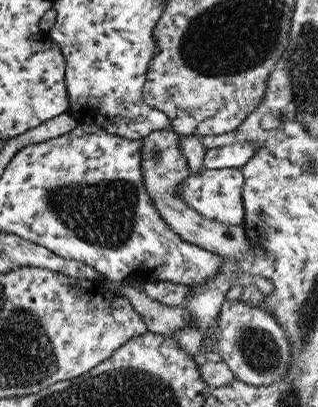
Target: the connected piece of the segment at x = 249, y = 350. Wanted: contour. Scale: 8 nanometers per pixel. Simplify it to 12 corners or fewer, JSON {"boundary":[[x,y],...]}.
{"boundary":[[221,305],[213,351],[248,385],[279,382],[291,365],[275,317]]}

